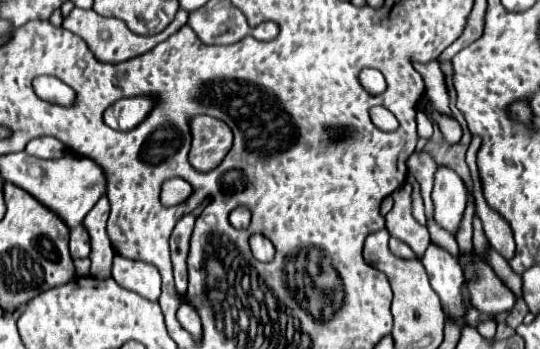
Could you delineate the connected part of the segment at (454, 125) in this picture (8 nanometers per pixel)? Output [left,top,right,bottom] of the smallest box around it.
[433,111,463,145]

